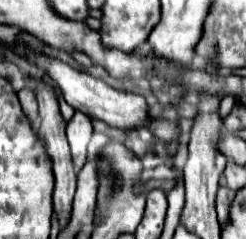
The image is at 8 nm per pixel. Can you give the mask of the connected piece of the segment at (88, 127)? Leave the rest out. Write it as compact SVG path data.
M76 111L72 119L68 121L66 135L68 135L70 149L72 149L74 165L76 169L82 169L82 165L86 163L86 147L92 137L92 117L84 115L82 111Z

